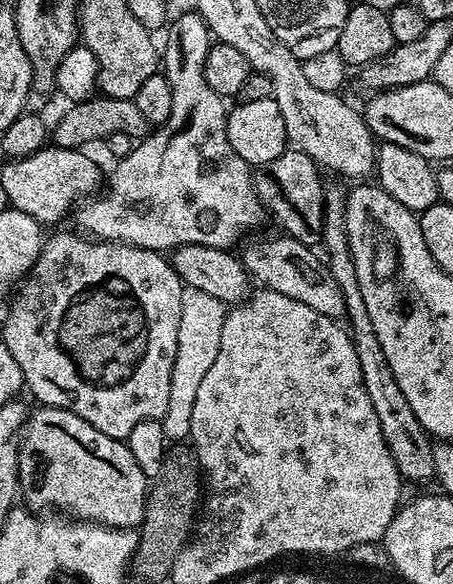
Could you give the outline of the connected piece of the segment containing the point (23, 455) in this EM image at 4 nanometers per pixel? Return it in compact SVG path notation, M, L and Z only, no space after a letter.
M39 405L37 409L35 414L33 411L27 417L21 433L22 444L18 447L18 485L21 501L34 512L65 512L75 519L97 522L104 526L141 527L146 511L148 479L144 472L140 472L140 464L136 464L132 452L128 452L125 441L104 436L104 432L92 428L88 420L80 420L80 416L67 410L44 405Z

